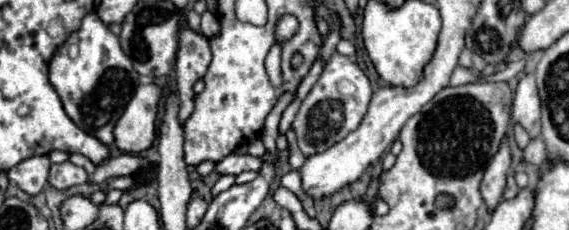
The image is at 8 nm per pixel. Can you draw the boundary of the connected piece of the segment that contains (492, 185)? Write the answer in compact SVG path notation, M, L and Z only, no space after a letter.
M505 138L501 144L501 150L495 154L491 164L487 166L487 170L483 174L483 182L481 182L483 202L487 204L489 212L493 212L497 208L497 204L503 200L505 174L509 170L509 164L511 164L511 154L509 154L509 146L507 146L507 138Z

